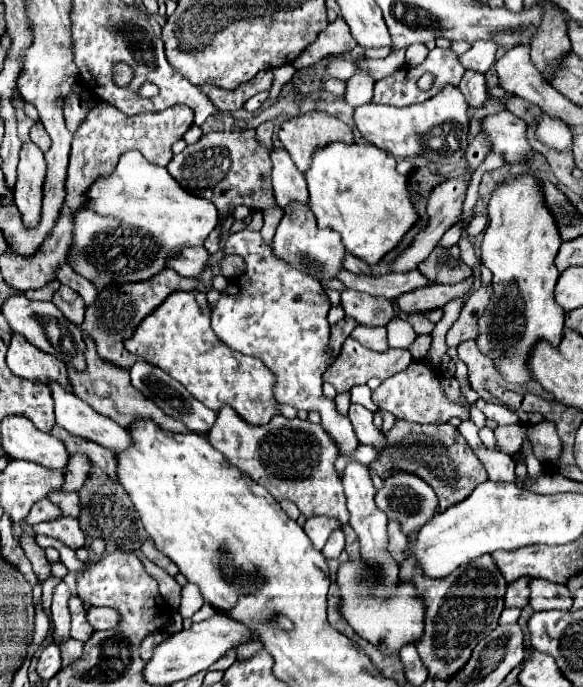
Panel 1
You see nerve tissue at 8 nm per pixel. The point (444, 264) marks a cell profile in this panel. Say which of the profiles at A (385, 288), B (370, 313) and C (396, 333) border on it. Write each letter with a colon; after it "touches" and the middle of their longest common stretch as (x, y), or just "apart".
A: touches (423, 275)
B: apart
C: apart

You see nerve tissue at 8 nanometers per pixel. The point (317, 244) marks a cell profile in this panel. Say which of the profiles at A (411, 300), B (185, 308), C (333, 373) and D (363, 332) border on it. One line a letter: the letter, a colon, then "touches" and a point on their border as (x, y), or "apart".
A: apart
B: apart
C: apart
D: apart

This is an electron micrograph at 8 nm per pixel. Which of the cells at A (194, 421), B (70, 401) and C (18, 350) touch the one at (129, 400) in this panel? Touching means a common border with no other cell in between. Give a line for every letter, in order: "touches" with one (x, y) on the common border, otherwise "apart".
A: touches (155, 403)
B: touches (97, 411)
C: touches (68, 378)

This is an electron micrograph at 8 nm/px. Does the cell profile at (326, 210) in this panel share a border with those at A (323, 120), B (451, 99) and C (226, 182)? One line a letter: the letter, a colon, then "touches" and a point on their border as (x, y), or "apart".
A: touches (322, 146)
B: touches (383, 150)
C: apart

